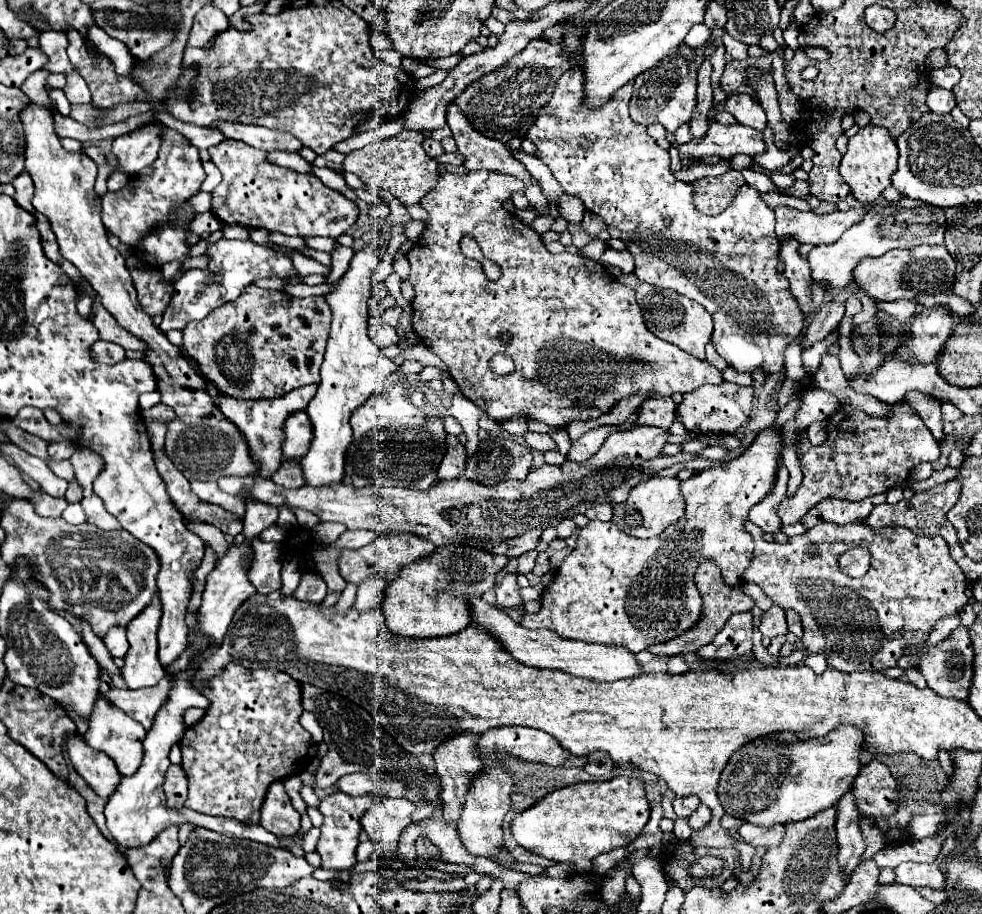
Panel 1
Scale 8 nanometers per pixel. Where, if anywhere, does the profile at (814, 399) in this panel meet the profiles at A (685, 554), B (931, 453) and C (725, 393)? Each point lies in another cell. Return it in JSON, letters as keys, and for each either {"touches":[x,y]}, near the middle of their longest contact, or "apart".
{"A":{"touches":[784,424]},"B":{"touches":[801,480]},"C":"apart"}

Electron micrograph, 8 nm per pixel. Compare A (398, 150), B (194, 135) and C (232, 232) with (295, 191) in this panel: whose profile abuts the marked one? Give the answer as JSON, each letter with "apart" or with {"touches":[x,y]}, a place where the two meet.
{"A":"apart","B":{"touches":[218,143]},"C":{"touches":[237,224]}}

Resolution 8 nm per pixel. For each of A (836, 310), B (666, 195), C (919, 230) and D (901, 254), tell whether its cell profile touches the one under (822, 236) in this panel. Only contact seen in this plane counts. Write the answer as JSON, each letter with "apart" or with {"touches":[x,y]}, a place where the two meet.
{"A":"apart","B":{"touches":[774,227]},"C":{"touches":[845,230]},"D":"apart"}

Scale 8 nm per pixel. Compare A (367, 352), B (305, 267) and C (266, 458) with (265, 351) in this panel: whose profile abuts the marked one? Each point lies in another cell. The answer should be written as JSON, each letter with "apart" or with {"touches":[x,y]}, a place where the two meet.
{"A":{"touches":[327,337]},"B":"apart","C":{"touches":[264,398]}}

